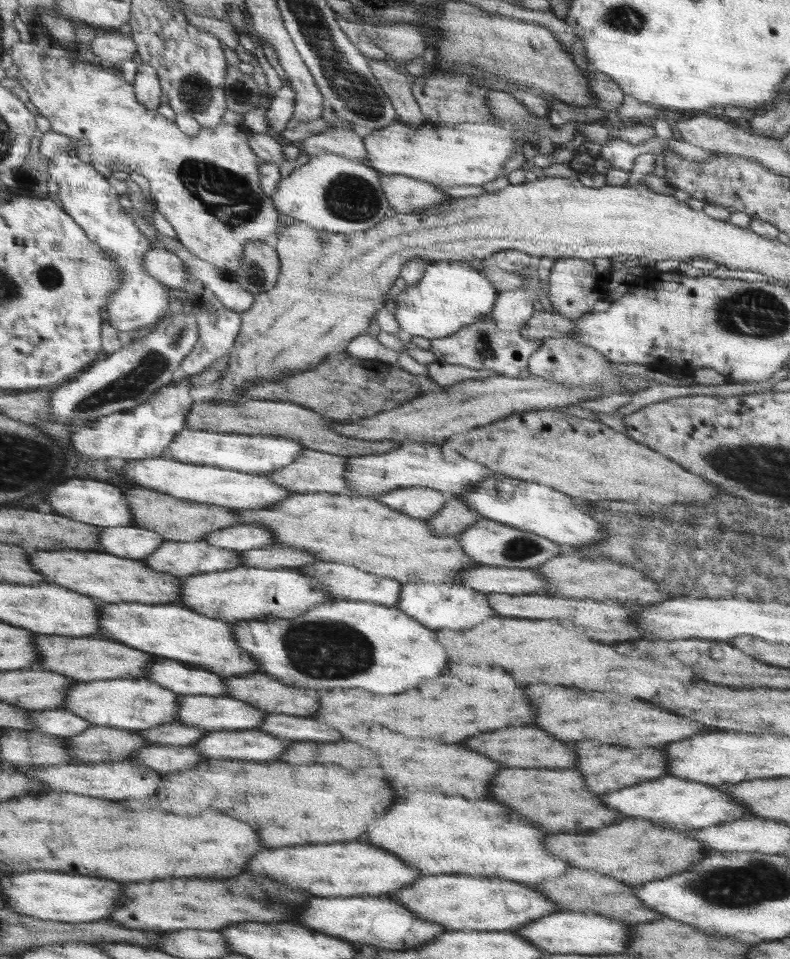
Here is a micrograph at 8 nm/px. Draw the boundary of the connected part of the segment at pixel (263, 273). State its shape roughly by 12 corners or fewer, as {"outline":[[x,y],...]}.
{"outline":[[249,242],[241,268],[222,269],[254,296],[272,290],[281,274],[276,248]]}

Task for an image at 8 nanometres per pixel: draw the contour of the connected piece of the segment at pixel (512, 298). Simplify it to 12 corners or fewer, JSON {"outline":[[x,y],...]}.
{"outline":[[536,271],[524,287],[499,293],[492,317],[502,330],[522,330],[542,293]]}

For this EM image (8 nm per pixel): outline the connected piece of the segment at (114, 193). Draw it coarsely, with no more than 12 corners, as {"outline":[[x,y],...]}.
{"outline":[[50,162],[62,205],[126,270],[109,322],[138,331],[172,306],[145,265],[154,251],[96,165]]}

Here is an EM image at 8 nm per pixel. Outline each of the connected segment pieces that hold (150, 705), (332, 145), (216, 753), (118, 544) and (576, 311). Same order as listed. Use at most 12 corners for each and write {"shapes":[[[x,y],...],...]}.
{"shapes":[[[152,679],[79,681],[66,708],[96,726],[177,724],[182,694]],[[336,127],[300,142],[286,142],[308,156],[334,153],[366,159],[363,138]],[[258,729],[212,731],[194,747],[206,758],[266,762],[290,742]],[[134,524],[106,528],[97,550],[145,560],[168,541]],[[562,258],[548,276],[555,314],[577,319],[606,298],[608,258]]]}

